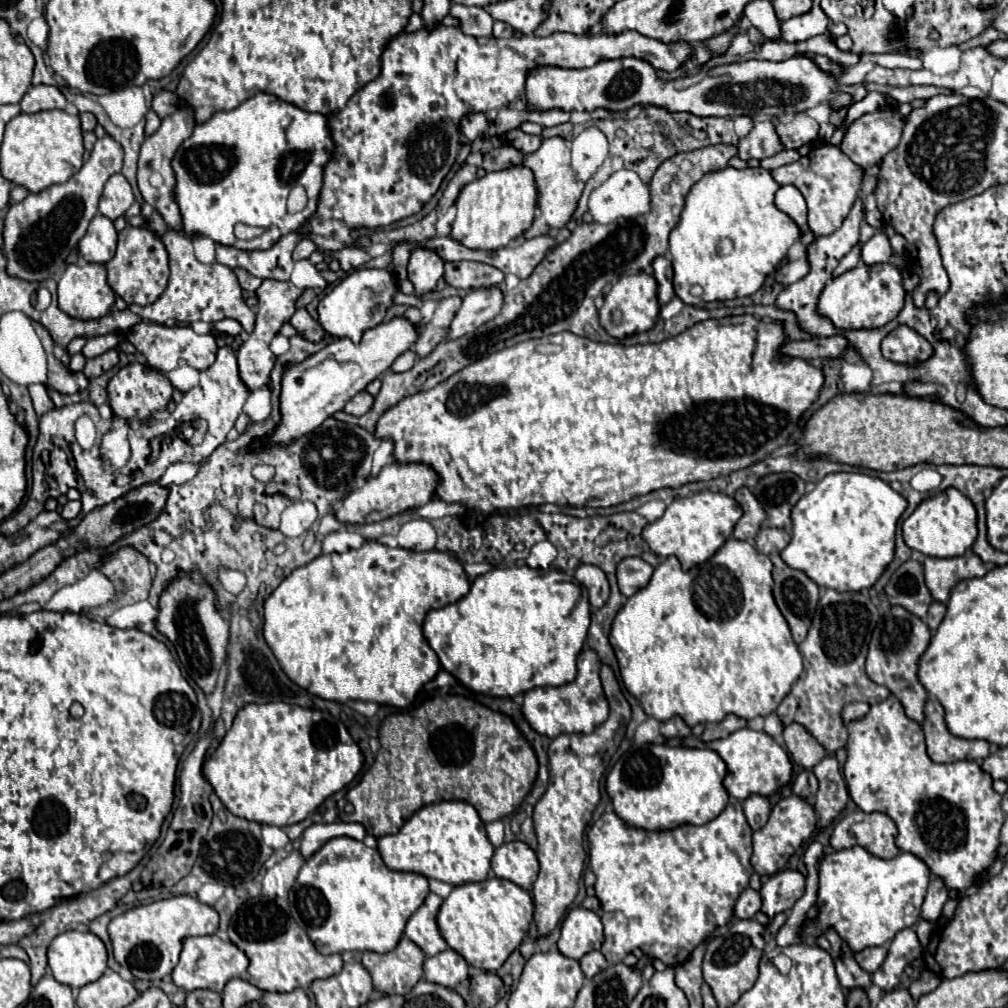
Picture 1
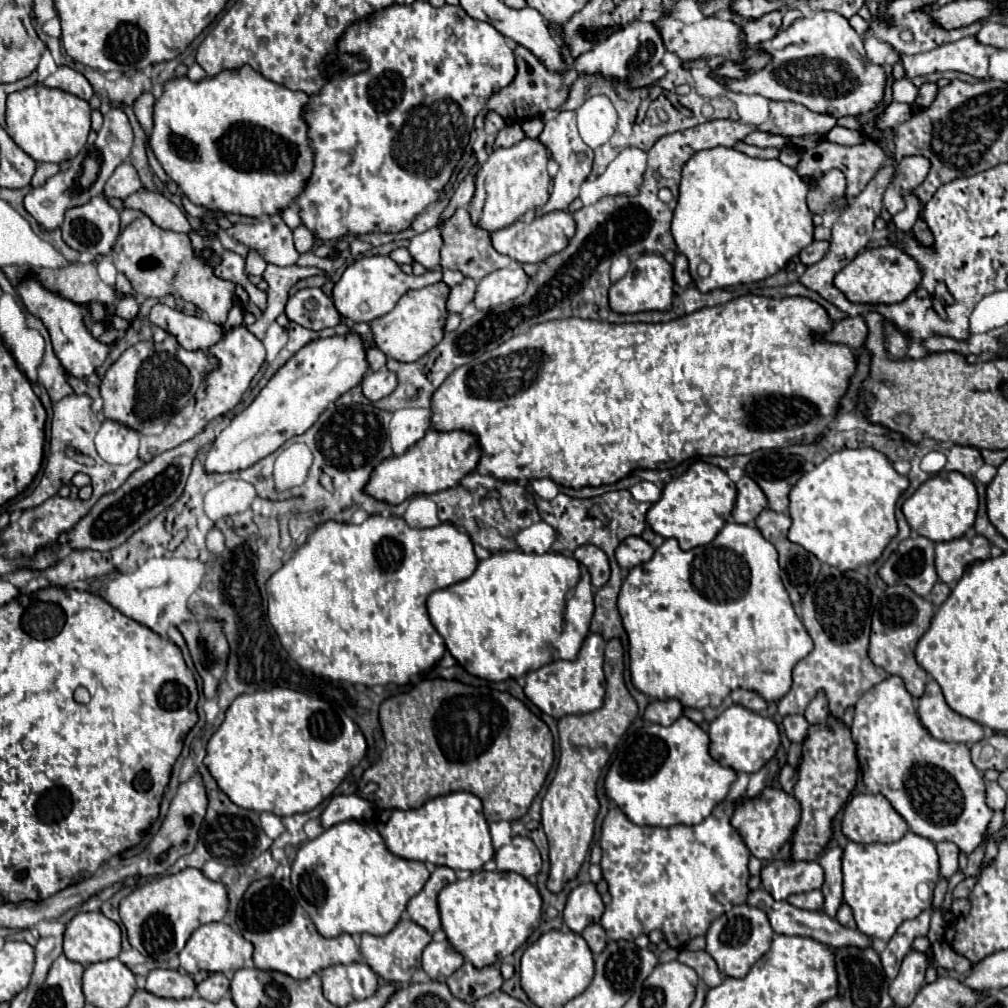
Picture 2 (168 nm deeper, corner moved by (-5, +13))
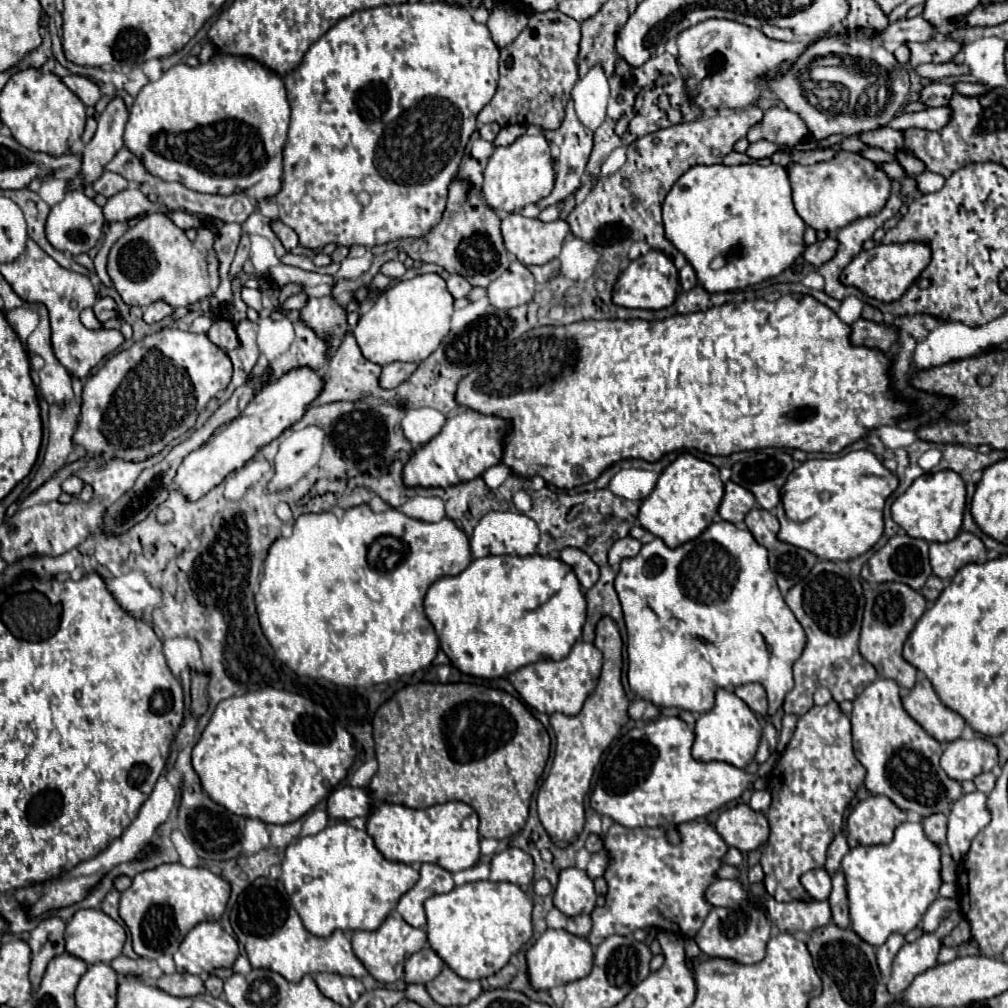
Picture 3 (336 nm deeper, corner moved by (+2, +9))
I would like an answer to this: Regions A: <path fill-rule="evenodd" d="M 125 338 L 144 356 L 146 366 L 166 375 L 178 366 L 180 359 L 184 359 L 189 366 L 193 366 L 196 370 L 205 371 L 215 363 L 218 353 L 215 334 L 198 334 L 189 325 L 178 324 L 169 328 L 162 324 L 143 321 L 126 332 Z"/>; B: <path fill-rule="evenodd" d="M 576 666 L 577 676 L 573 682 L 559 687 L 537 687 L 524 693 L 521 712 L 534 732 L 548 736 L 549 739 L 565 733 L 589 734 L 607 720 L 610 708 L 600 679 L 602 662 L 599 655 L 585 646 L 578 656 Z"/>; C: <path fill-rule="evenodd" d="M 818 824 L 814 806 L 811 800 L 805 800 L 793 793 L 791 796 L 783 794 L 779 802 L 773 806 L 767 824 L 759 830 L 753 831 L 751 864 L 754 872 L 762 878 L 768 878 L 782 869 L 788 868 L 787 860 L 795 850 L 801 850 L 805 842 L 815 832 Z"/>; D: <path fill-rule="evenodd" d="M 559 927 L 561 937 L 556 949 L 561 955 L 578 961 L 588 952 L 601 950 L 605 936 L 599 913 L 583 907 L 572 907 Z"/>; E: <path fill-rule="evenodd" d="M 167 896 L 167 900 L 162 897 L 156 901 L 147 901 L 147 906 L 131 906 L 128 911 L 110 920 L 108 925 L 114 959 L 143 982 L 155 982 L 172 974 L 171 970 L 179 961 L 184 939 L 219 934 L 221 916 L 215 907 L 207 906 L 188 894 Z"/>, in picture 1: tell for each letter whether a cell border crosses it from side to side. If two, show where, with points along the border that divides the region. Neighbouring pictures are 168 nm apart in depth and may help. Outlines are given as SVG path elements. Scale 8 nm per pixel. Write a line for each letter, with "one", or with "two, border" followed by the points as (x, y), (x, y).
A: one
B: one
C: one
D: one
E: one

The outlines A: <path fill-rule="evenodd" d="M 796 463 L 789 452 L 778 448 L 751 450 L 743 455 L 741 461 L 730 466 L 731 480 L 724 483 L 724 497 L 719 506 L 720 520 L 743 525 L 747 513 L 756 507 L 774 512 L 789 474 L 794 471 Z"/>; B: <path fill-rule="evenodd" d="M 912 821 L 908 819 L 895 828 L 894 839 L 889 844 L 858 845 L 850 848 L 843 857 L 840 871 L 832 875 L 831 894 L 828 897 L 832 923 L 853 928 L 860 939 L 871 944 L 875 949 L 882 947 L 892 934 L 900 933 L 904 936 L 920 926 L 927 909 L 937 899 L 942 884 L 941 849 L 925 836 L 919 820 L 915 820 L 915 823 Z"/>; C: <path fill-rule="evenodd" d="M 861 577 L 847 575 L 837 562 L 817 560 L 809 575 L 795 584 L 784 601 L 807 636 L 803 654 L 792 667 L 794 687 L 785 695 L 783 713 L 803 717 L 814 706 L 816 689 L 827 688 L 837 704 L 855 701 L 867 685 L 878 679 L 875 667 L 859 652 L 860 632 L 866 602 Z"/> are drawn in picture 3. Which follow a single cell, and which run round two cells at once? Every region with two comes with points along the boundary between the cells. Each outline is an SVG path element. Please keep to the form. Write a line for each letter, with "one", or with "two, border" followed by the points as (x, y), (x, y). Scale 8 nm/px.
A: two, border (731, 480), (744, 486), (754, 496), (757, 506)
B: two, border (840, 869), (845, 884), (849, 925)
C: one

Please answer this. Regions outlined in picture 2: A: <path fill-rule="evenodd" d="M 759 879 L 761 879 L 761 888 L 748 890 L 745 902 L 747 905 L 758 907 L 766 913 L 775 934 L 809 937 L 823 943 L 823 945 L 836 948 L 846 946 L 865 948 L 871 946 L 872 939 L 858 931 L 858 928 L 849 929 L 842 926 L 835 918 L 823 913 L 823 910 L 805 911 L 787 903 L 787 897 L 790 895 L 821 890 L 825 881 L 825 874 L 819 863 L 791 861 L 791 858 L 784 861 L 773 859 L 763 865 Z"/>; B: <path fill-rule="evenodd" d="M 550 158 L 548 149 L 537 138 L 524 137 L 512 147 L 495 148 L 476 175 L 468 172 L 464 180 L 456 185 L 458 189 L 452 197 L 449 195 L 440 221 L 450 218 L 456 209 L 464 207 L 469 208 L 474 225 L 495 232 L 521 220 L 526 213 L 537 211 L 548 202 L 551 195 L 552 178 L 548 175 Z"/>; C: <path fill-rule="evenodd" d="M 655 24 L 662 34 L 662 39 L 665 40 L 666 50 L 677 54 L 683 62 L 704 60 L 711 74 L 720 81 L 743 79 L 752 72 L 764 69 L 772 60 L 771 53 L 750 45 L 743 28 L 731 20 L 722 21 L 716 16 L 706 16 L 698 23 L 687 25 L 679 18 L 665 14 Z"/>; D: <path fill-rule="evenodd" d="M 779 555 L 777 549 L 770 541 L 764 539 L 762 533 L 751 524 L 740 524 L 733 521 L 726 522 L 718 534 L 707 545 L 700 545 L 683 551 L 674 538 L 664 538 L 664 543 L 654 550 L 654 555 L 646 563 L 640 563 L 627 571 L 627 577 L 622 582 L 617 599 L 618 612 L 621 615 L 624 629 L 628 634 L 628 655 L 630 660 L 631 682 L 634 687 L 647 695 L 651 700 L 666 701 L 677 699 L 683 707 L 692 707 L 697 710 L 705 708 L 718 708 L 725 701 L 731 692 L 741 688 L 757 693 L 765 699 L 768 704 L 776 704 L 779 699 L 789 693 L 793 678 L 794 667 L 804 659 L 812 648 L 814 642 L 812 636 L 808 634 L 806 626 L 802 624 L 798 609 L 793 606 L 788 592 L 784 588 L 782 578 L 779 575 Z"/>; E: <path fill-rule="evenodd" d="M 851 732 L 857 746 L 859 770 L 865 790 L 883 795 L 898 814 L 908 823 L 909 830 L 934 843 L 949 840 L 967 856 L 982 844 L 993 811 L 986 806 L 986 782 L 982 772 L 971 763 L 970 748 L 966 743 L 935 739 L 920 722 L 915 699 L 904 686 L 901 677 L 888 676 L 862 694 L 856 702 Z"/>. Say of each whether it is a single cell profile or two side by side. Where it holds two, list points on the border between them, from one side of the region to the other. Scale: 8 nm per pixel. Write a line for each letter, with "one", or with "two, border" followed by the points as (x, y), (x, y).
A: two, border (761, 888), (764, 888), (776, 900), (786, 900)
B: two, border (475, 175), (474, 193), (469, 207)
C: one
D: one
E: one

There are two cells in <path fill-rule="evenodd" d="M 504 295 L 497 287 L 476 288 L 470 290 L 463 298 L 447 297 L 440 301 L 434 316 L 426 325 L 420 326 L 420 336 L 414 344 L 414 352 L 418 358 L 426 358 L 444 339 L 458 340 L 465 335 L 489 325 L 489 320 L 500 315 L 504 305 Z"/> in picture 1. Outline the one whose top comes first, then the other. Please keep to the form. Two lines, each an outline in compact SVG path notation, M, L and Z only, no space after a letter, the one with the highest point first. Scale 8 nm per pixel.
M497 287L476 288L462 298L461 307L446 332L447 340L458 340L489 325L489 320L500 315L504 295Z
M457 296L447 297L440 301L434 316L426 325L420 326L420 336L414 344L414 352L418 358L426 358L433 349L446 339L449 325L461 307L462 298Z

